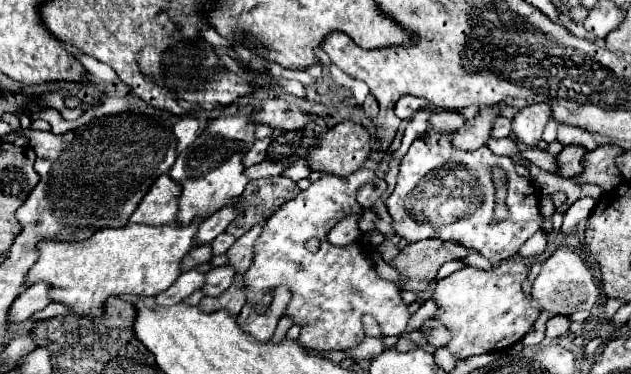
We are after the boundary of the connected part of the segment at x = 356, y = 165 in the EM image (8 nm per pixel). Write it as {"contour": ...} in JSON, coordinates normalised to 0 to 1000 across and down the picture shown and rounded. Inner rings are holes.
{"contour":[[[544,324],[537,334],[531,334],[528,345],[521,345],[515,361],[506,366],[502,393],[483,420],[490,430],[490,447],[496,457],[509,457],[509,463],[531,463],[531,468],[556,468],[559,457],[572,452],[575,436],[585,425],[588,409],[588,356],[563,329],[563,324]]]}

